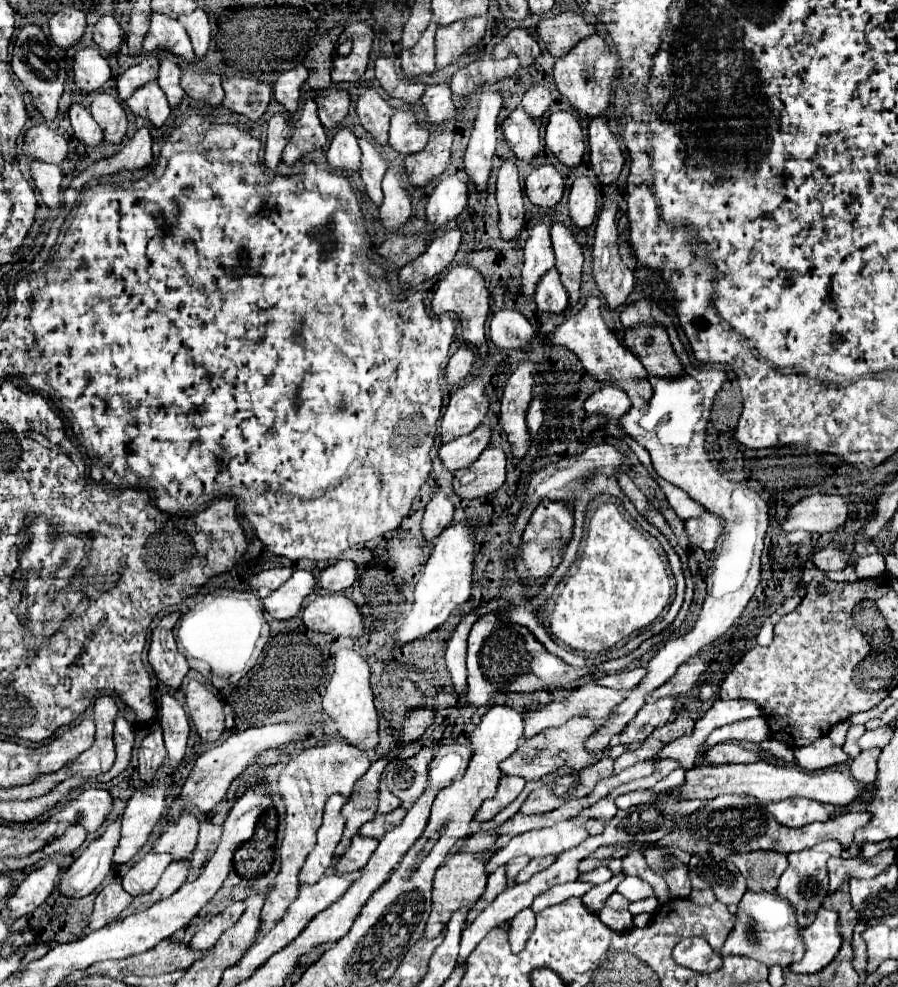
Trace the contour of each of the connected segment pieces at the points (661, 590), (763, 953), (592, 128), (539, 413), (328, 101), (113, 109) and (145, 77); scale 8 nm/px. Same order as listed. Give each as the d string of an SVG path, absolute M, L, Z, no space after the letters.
M602 504L590 520L586 550L578 560L578 572L564 582L552 608L550 632L574 650L604 652L616 646L622 638L650 626L660 616L664 606L671 601L675 588L676 581L664 550L654 550L652 544L642 536L642 527L638 524L633 526L630 521L624 520L614 504Z
M748 890L742 900L738 902L736 912L736 926L726 938L720 954L722 956L748 956L762 964L770 966L782 966L788 968L792 962L802 960L804 946L800 938L800 928L794 918L792 906L782 900L778 894L772 892L752 892Z
M602 116L590 120L588 126L590 132L590 166L594 168L596 178L610 186L620 176L620 170L624 166L624 154L616 140L616 136L610 132L606 120Z
M534 396L532 404L530 404L530 410L528 410L528 416L526 416L528 430L530 430L530 434L532 434L532 436L538 432L538 428L540 428L540 424L542 424L542 420L544 420L544 402L542 402L542 398L540 398L540 396Z
M334 90L330 94L318 96L316 104L318 104L318 116L320 116L322 126L330 130L346 118L348 108L350 108L350 98L348 98L348 92Z
M98 92L90 104L90 112L92 118L98 122L98 126L102 128L106 142L120 144L124 140L128 118L122 104L114 96L106 92Z
M146 56L140 64L128 68L120 78L118 78L118 98L128 100L140 86L154 82L158 78L158 58Z

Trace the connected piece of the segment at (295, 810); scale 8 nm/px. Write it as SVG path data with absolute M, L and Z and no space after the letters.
M332 742L316 748L302 750L298 756L294 756L278 782L278 794L282 796L286 804L286 836L282 842L282 870L276 878L276 882L270 886L270 892L264 900L262 908L262 924L260 924L260 936L258 940L268 934L284 916L288 906L294 902L298 896L298 872L310 854L310 850L316 844L316 832L322 824L322 812L324 812L324 802L332 794L342 794L350 796L354 782L370 768L372 760L366 752L358 750L356 746L344 744L344 742Z

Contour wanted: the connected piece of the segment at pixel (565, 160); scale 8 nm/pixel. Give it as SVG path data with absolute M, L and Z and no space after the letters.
M554 112L546 124L546 148L560 164L576 168L584 156L582 126L570 112Z

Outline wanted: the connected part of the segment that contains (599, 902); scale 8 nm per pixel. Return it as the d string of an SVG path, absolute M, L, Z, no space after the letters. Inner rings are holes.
M618 874L618 876L614 876L612 880L608 880L606 884L594 886L586 896L582 896L584 906L586 906L588 910L592 910L594 914L598 914L598 912L604 908L606 898L608 898L612 892L616 892L616 886L622 882L622 878L624 878L624 874Z

